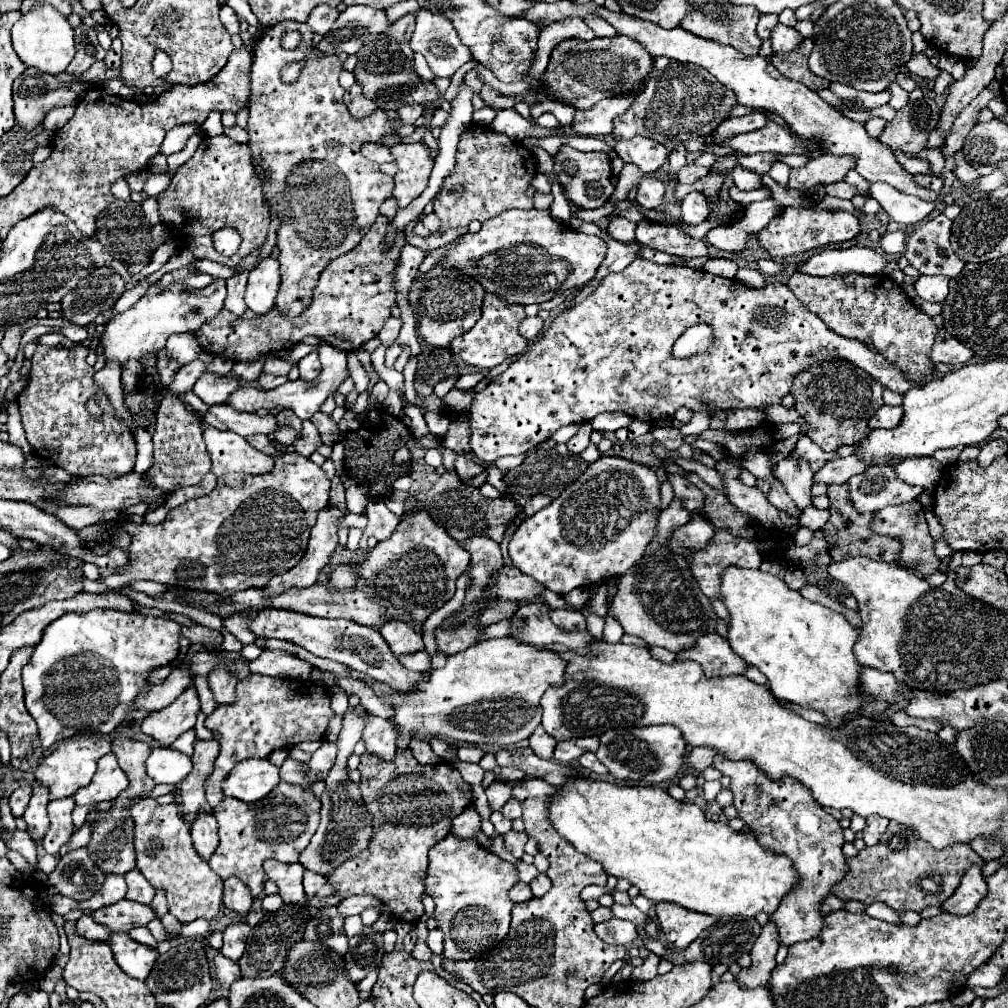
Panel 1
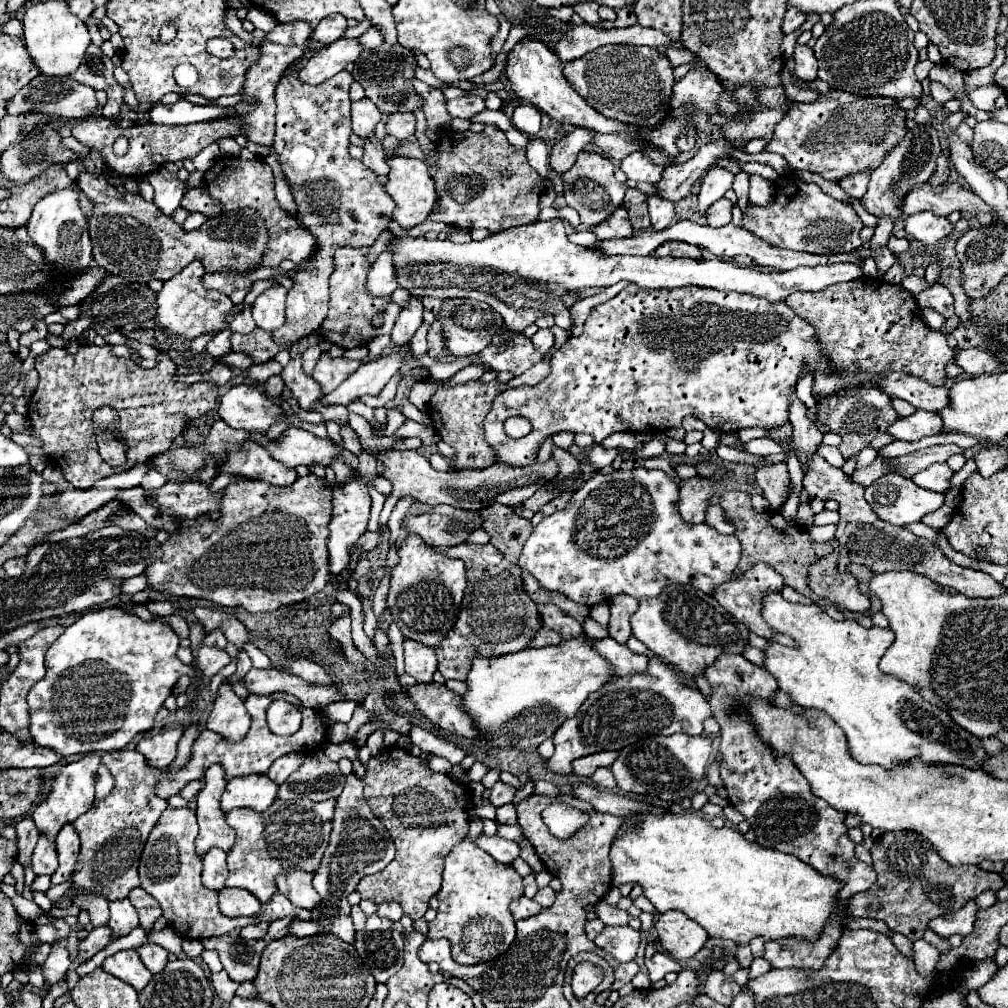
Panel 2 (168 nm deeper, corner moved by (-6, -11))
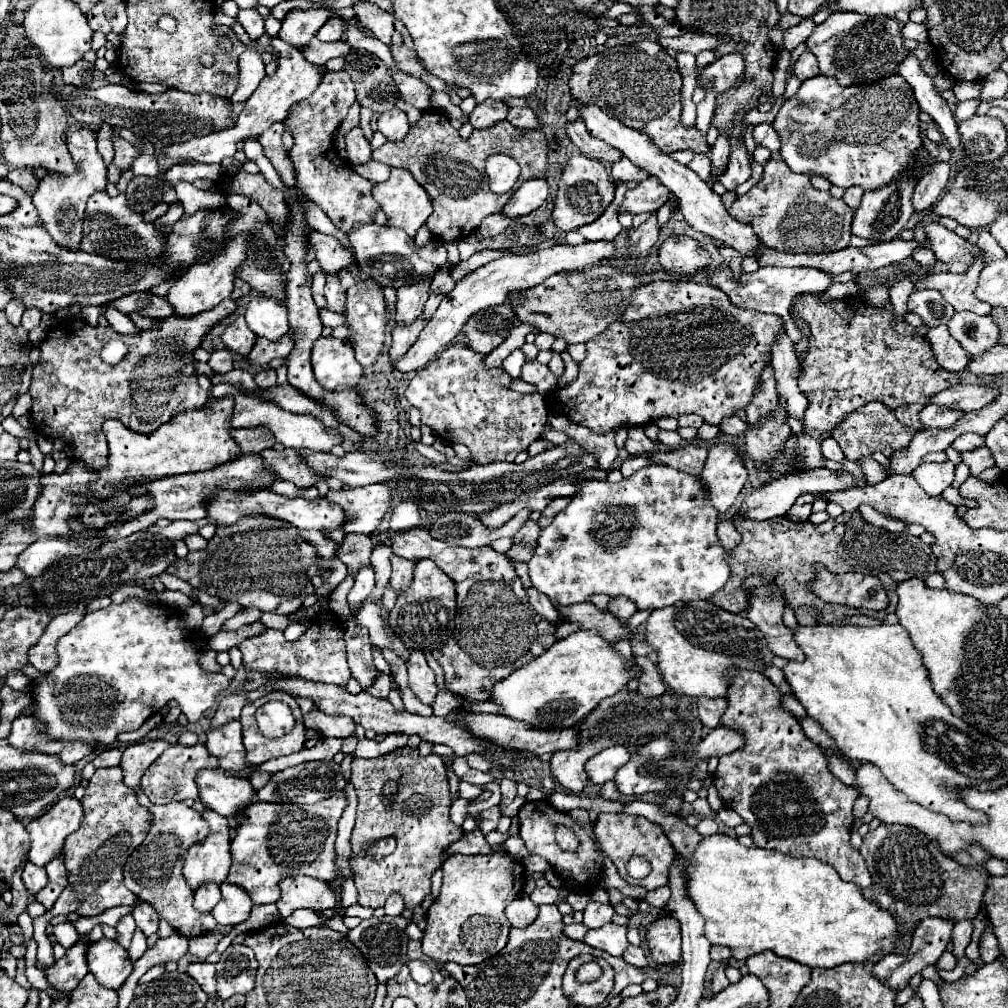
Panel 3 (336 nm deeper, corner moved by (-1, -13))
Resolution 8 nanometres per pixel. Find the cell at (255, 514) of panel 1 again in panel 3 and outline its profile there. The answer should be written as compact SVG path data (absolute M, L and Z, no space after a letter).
M247 514L233 526L217 528L205 550L191 550L185 558L177 558L167 572L225 602L253 606L261 612L293 614L303 606L305 596L315 592L311 580L323 576L319 560L315 546L299 536L299 528L273 516Z

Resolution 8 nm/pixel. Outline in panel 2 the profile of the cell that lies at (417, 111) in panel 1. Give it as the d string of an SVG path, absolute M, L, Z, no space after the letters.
M404 112L404 114L392 114L386 120L386 132L398 140L406 140L410 136L414 136L416 130L416 118L412 112Z

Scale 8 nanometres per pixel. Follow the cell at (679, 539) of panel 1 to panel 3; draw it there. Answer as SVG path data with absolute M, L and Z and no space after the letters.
M663 464L647 466L647 468L641 468L639 472L635 472L633 476L629 476L629 478L617 482L617 484L601 482L601 480L585 480L583 488L573 494L569 506L563 512L559 512L547 528L541 530L535 554L527 562L529 576L531 576L531 582L533 582L533 588L537 588L539 592L547 594L555 606L559 606L559 604L565 606L565 604L589 602L591 596L595 596L595 594L607 594L611 598L615 598L615 596L627 596L629 600L633 600L637 604L637 610L655 610L655 608L671 606L671 604L675 604L679 600L681 602L707 600L713 592L723 588L723 584L729 578L727 550L721 546L721 542L717 538L717 520L719 520L717 518L717 510L705 502L705 490L697 482L697 478L689 476L689 474L681 474L679 470L675 470L671 466L663 466Z

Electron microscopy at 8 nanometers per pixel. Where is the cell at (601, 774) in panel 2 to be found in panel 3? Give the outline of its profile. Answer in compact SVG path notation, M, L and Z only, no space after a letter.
M609 780L609 782L601 784L599 794L601 794L603 798L607 798L607 800L619 800L619 798L621 798L621 794L619 794L619 790L617 790L617 786L615 786L615 782L613 782L613 780Z

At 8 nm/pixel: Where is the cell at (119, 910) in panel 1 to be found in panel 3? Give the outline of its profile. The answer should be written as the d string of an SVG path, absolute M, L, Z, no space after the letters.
M79 940L75 946L71 946L67 950L67 954L61 960L57 960L45 972L45 976L53 988L57 988L61 992L71 992L83 980L83 976L89 972L87 948L89 948L89 942Z

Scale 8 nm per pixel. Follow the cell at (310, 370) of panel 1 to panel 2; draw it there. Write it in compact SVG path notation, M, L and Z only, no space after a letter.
M322 352L312 378L322 386L322 392L328 394L334 388L338 388L352 372L356 372L362 366L358 360L348 360L348 358L332 358L328 352Z

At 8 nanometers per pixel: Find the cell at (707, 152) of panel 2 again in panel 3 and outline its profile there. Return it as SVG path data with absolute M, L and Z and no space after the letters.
M649 176L647 180L639 182L637 188L627 192L625 202L621 204L619 212L631 212L631 214L657 212L669 200L669 196L671 192L665 190L665 186L657 178Z

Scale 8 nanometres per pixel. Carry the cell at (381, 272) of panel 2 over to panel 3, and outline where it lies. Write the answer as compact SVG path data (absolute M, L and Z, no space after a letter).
M363 280L357 282L347 290L347 310L345 310L349 330L351 330L351 346L355 350L357 362L361 362L363 368L371 366L385 342L385 326L387 326L387 316L385 316L385 296L383 288L375 280Z

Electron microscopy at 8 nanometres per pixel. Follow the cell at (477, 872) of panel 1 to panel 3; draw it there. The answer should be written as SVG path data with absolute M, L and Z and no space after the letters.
M505 850L491 856L465 856L451 854L443 862L443 886L439 898L427 910L427 928L423 930L423 952L439 964L455 962L455 964L481 964L483 960L501 952L507 944L509 920L505 918L505 906L523 892L525 886L525 868Z

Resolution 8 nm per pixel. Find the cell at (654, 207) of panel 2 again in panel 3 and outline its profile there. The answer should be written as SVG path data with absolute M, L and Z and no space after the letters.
M649 214L649 218L639 226L629 230L629 252L627 252L627 268L617 270L609 264L591 266L587 270L575 272L575 274L553 274L539 286L533 286L527 290L527 300L519 308L519 320L525 324L537 326L541 332L549 332L553 336L561 336L565 342L587 342L595 338L595 334L601 334L631 302L631 290L641 284L641 280L635 276L635 270L641 270L643 260L649 250L659 240L659 224L657 214Z

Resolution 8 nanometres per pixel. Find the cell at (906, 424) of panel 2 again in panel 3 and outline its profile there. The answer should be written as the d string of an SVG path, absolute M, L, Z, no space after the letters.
M927 404L921 412L921 430L931 430L931 428L949 428L953 422L957 422L963 414L959 414L957 410L947 410L945 406L935 406L935 404Z

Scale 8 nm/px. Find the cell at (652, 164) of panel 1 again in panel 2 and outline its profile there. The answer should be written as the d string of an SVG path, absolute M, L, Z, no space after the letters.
M632 152L628 158L622 160L622 172L628 176L628 180L634 182L650 182L656 184L662 176L664 166L656 166L650 160L644 158L642 152Z

